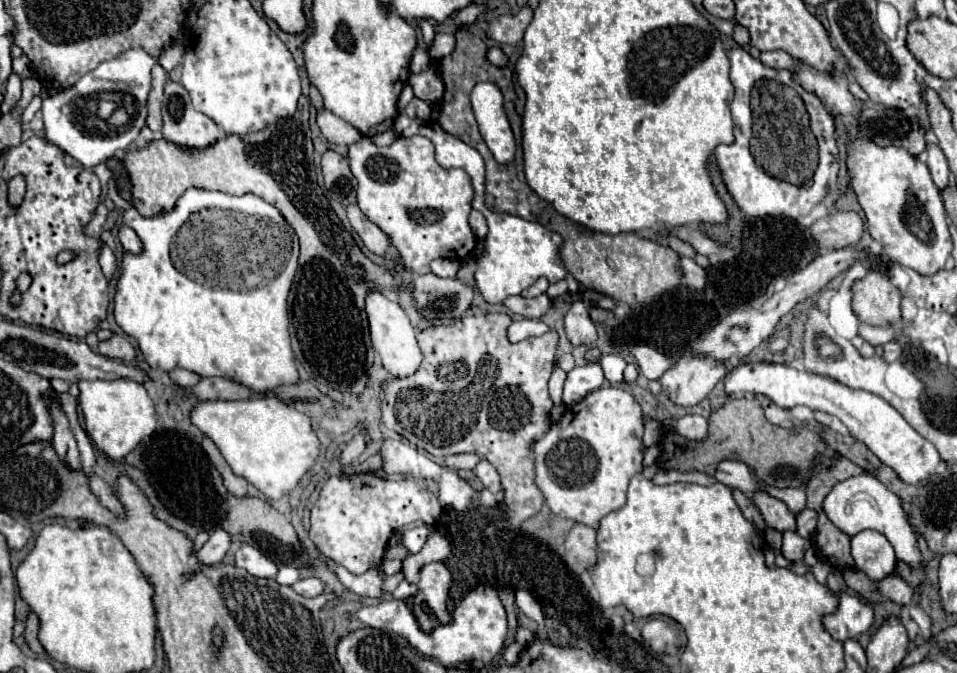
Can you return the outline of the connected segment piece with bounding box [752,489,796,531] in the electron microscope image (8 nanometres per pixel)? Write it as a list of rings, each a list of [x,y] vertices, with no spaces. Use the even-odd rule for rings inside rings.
[[[764,489],[752,493],[752,501],[758,507],[758,511],[762,513],[762,517],[764,517],[764,521],[766,521],[768,527],[774,527],[778,531],[796,529],[796,515],[786,507],[784,501],[774,499]]]

